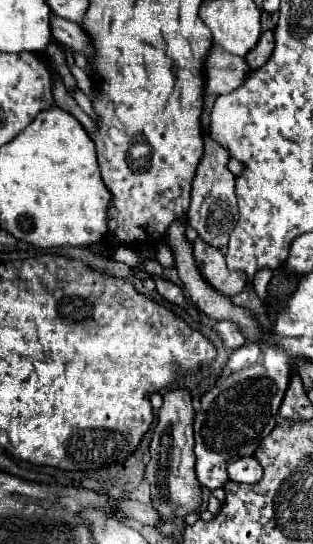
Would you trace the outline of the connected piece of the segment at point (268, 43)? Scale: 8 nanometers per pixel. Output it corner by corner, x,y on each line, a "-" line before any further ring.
267,31
267,33
263,33
261,35
261,39
257,41
257,45
245,55
245,61
249,63
249,69
253,71
253,69
259,69
267,59
269,59
269,55
271,55
271,51
273,51
273,33
271,31

